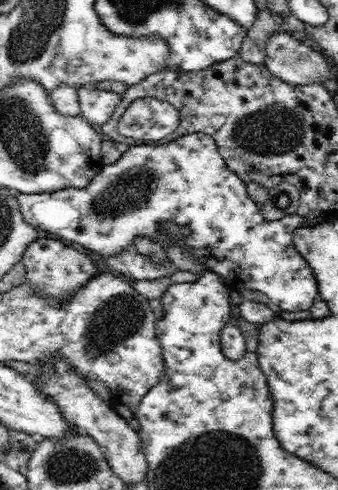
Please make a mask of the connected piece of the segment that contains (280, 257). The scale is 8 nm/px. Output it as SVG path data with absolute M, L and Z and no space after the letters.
M197 132L193 134L187 134L183 137L178 137L175 141L170 141L167 145L132 145L128 151L125 151L121 157L115 161L104 165L101 171L84 187L84 188L67 188L65 190L59 190L54 192L45 192L38 194L21 194L17 193L17 200L19 200L19 206L21 206L21 214L25 218L25 222L31 224L33 227L45 230L47 233L53 235L60 235L62 239L68 239L75 243L81 244L86 249L93 249L93 252L97 255L109 257L121 253L121 251L127 251L129 245L133 244L133 241L137 237L146 237L152 239L157 243L165 243L165 232L159 230L159 225L167 225L167 223L176 223L181 227L188 229L186 236L180 237L180 243L184 245L184 249L188 249L188 252L192 257L198 259L199 263L205 266L206 270L214 271L220 275L220 278L225 282L228 289L232 291L239 291L242 289L251 289L251 291L261 291L269 297L271 305L277 309L277 311L291 312L291 311L305 311L308 310L315 299L320 297L319 288L317 285L317 278L313 274L313 269L307 263L307 260L297 251L294 246L293 234L294 231L301 226L317 226L317 219L315 218L303 218L299 214L294 213L286 215L285 217L275 220L267 221L261 213L261 207L255 202L255 200L249 198L247 194L247 184L239 178L239 175L235 171L231 170L227 166L227 162L220 155L218 145L211 135L206 133Z

